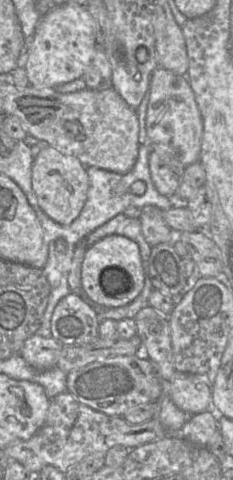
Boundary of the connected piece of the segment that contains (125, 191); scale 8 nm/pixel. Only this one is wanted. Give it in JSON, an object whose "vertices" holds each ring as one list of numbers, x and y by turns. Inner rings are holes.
{"vertices":[[140,145,139,155,135,166,127,174,117,174,96,167,87,167,86,171,89,177,89,189,87,200,79,214,79,216,69,225,61,225,49,218,43,211,35,211,37,218,43,228,44,241,48,244,49,257,42,268,42,271,47,278,51,293,49,295,47,308,43,315,42,323,36,332,36,335,42,337,51,337,51,317,58,302,71,293,68,276,72,265,74,250,77,244,84,240,91,232,107,223,117,215,123,214,129,206,135,206,141,209,145,206,155,206,162,211,171,209,172,201,161,195,155,188,149,169,148,157,151,151,150,146],[141,181,145,184,145,192,138,196,131,192,133,183]]}

